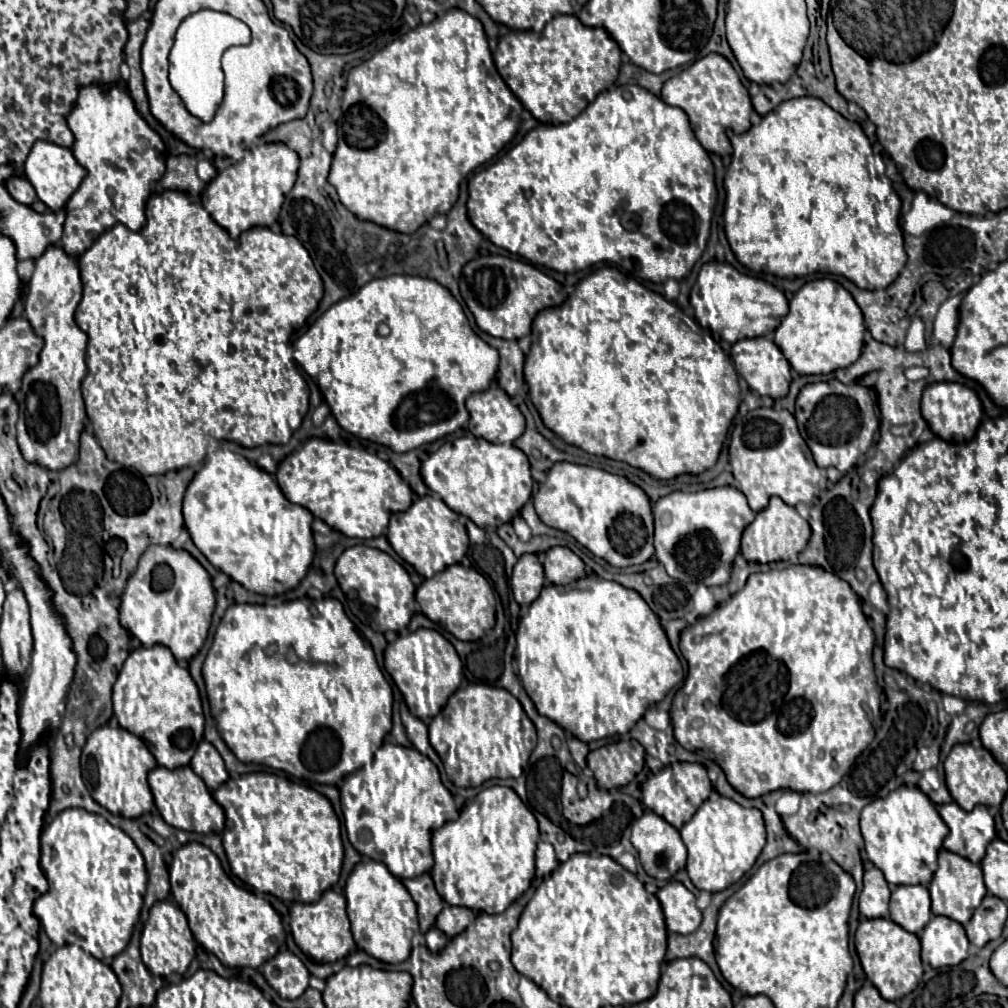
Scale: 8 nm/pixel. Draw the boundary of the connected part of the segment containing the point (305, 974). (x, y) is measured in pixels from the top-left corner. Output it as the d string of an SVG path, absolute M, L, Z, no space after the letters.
M289 950L279 952L275 958L261 966L265 980L279 992L281 998L299 998L309 988L309 970L305 964Z

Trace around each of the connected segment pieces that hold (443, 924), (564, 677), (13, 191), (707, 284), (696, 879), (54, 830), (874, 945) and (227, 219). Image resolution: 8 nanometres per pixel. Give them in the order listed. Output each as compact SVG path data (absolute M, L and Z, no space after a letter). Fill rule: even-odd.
M445 904L443 910L441 910L439 916L437 916L437 924L435 924L435 926L437 926L439 930L443 930L443 932L451 938L451 936L461 934L461 932L471 924L473 918L475 918L475 912L469 910L469 908Z
M585 576L575 580L569 586L553 586L547 584L539 598L533 600L533 604L529 606L527 614L521 618L519 628L516 631L516 648L515 648L515 661L517 668L517 675L521 676L523 688L529 694L529 698L533 700L535 708L539 714L543 714L545 718L551 718L553 722L557 722L561 728L569 730L573 736L577 736L583 742L591 742L591 740L599 740L605 736L613 736L613 734L627 734L635 722L645 714L645 710L655 704L661 702L665 698L665 694L677 686L683 680L683 670L677 654L671 650L671 644L667 640L667 634L663 632L659 618L655 616L655 612L647 606L647 602L643 602L641 594L635 594L635 590L627 590L625 586L621 586L619 582L611 582L611 580L603 580L599 576Z
M11 176L7 182L5 182L5 188L9 190L9 194L21 202L21 204L31 204L37 200L37 194L35 194L35 188L23 178L23 176Z
M707 262L707 264L703 264L703 268L697 276L697 282L691 288L689 300L691 300L694 316L700 326L705 330L711 330L711 332L719 334L723 340L727 340L731 344L737 342L737 340L743 340L743 338L757 338L757 336L765 336L765 332L773 332L779 326L781 319L789 312L789 301L781 290L777 290L773 284L769 284L761 278L739 272L737 268L733 268L727 262Z
M713 794L679 830L689 850L687 874L699 890L721 892L749 872L765 846L765 820L761 810L743 808L731 798Z
M71 808L59 812L53 822L43 828L39 864L49 880L49 890L35 900L33 914L43 924L51 942L57 946L77 944L99 960L117 956L133 934L147 887L145 862L135 842L123 830L109 824L103 816L91 814L83 808Z
M871 918L859 924L855 932L855 948L867 978L877 986L885 1000L899 1000L917 988L923 976L923 966L919 956L919 938L915 934L903 930L889 918Z
M285 142L263 144L247 158L225 166L203 190L201 204L211 214L211 218L231 234L231 238L239 238L241 232L245 232L253 226L271 226L277 220L279 210L285 202L285 196L291 192L291 188L295 184L297 170L299 170L299 154L295 154L295 150L291 150L291 146L287 146Z

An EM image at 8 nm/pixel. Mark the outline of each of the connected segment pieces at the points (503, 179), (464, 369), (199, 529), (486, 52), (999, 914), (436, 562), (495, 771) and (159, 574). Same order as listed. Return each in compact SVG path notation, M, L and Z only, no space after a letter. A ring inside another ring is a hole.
M627 84L627 86L615 86L609 90L603 90L603 94L599 94L595 98L595 102L591 102L577 118L573 118L567 124L539 124L539 126L535 126L503 158L499 158L497 162L493 162L487 168L473 174L469 180L467 214L469 214L471 224L485 238L489 238L495 246L505 248L511 254L517 254L517 256L521 256L533 264L545 266L549 270L557 270L557 272L567 274L567 272L579 272L579 270L583 270L591 264L597 264L597 262L611 262L611 264L617 264L619 268L631 272L635 278L663 284L667 278L675 278L675 280L685 278L691 272L693 264L701 258L701 254L707 246L707 240L709 240L709 228L711 228L715 200L717 200L717 190L715 190L715 178L713 178L713 162L709 160L709 154L703 150L703 146L697 142L697 138L689 126L687 114L681 108L667 106L659 96L651 94L649 90L645 90L637 84ZM625 212L633 212L639 216L641 224L637 230L629 232L621 226L621 216Z
M387 276L387 278L375 278L371 282L367 282L357 294L345 298L345 300L339 300L337 304L333 304L321 318L317 318L309 330L293 344L293 358L303 366L303 370L319 384L323 396L325 396L325 402L329 404L335 420L339 422L339 426L359 438L365 438L365 440L373 440L377 444L383 444L383 446L389 446L393 452L407 452L407 450L413 450L421 444L427 444L427 442L433 442L441 436L447 436L451 432L455 432L457 428L463 428L469 420L469 412L465 408L465 400L469 394L473 392L479 392L479 390L485 390L491 380L495 378L495 370L497 370L497 364L499 364L499 352L495 348L491 348L487 342L483 342L475 332L473 328L469 326L467 322L467 316L461 308L461 304L453 298L453 294L441 286L439 282L431 280L431 278L421 278L421 276ZM379 324L387 324L391 328L391 334L387 338L379 336L377 334L377 326Z
M221 448L205 460L187 486L183 518L205 558L257 594L275 596L295 588L313 562L313 514L291 504L269 472L237 452Z
M451 8L443 16L437 16L433 22L419 24L415 30L409 30L401 38L393 40L381 52L377 52L371 60L355 66L347 76L347 86L345 86L345 94L343 94L343 100L341 100L341 110L343 110L343 114L337 122L339 144L337 144L337 150L333 154L329 184L335 186L343 206L347 210L351 210L357 218L371 220L379 226L385 226L385 228L391 228L391 230L397 230L397 232L411 234L421 224L429 222L429 218L433 214L447 214L451 210L451 206L455 204L457 196L459 196L459 182L469 172L479 168L481 164L493 160L505 148L505 144L513 140L517 126L519 126L519 114L523 110L523 104L515 98L515 94L511 94L511 90L507 88L507 84L499 76L499 72L493 64L493 56L491 56L491 50L489 50L489 44L487 44L483 24L475 16L467 14L465 10Z
M987 894L971 920L965 924L965 932L969 942L975 946L985 946L989 940L1001 936L1001 928L1007 918L1007 904L993 894Z
M437 496L417 498L409 506L409 510L391 514L387 540L389 540L391 548L425 578L431 578L433 574L441 572L443 568L461 562L461 558L465 556L465 552L469 548L467 530L459 522L459 514L453 512Z
M469 684L459 688L431 720L429 742L455 786L481 786L491 778L519 778L528 766L537 733L513 694L487 684Z
M153 544L143 552L137 564L137 570L129 576L123 596L121 596L119 610L121 610L121 624L133 636L137 636L143 646L163 644L173 652L177 660L191 660L207 638L213 608L215 608L215 590L213 590L207 570L187 550L175 550L171 546Z

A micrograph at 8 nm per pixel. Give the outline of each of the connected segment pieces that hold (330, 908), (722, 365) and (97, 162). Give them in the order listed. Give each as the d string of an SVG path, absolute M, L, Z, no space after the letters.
M327 890L317 902L305 904L295 902L289 910L291 916L291 934L301 948L303 954L315 958L317 962L335 962L345 958L353 948L355 940L351 934L351 924L345 914L345 896L337 894L335 890Z
M603 266L597 272L593 272L591 276L587 276L585 280L581 280L575 286L575 292L561 306L541 310L533 322L531 338L533 338L531 352L525 360L525 380L529 384L529 396L531 396L531 402L535 404L535 408L539 410L545 426L551 428L555 434L559 434L565 442L575 444L589 454L623 460L635 468L643 468L645 472L649 472L651 476L655 476L659 480L675 478L679 474L699 474L717 462L717 456L725 442L727 430L729 430L731 420L737 414L737 408L741 402L737 374L735 374L731 358L711 338L711 334L705 334L705 332L699 334L685 324L683 312L675 302L669 302L661 294L655 294L653 290L645 288L635 278L623 274L619 268Z
M119 82L81 86L67 124L75 136L73 156L87 170L87 176L67 202L61 244L69 254L81 256L99 234L117 222L131 230L145 224L145 202L151 194L151 184L165 170L165 144L143 120L131 94Z

